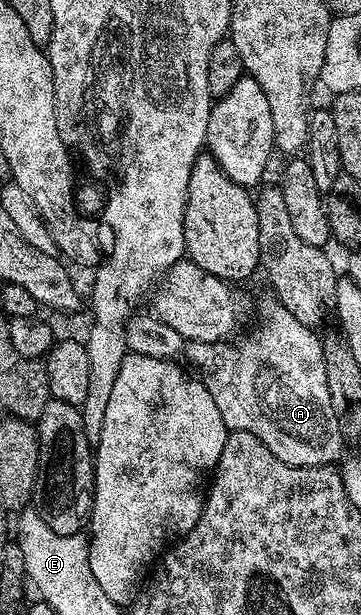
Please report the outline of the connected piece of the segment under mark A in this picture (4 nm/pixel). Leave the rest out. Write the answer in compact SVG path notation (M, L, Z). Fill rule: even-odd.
M268 299L259 309L259 326L248 337L241 338L242 336L240 336L238 338L238 341L240 340L239 345L234 345L236 342L231 339L214 341L213 343L188 341L185 345L185 358L187 357L188 361L186 361L186 364L192 370L199 369L195 371L201 378L203 386L209 391L209 395L213 395L213 403L217 403L217 411L221 411L221 419L225 419L228 430L249 431L249 435L257 435L257 439L261 439L261 443L265 443L265 447L269 447L269 451L273 451L273 455L277 455L277 459L281 459L281 463L289 463L293 467L334 466L344 456L343 445L345 446L345 438L339 431L339 424L333 411L333 399L329 399L329 382L325 380L323 341L315 333L318 332L312 326L297 323L297 319L293 319L293 315L289 315L289 311L285 311L285 307L280 305L278 301Z

